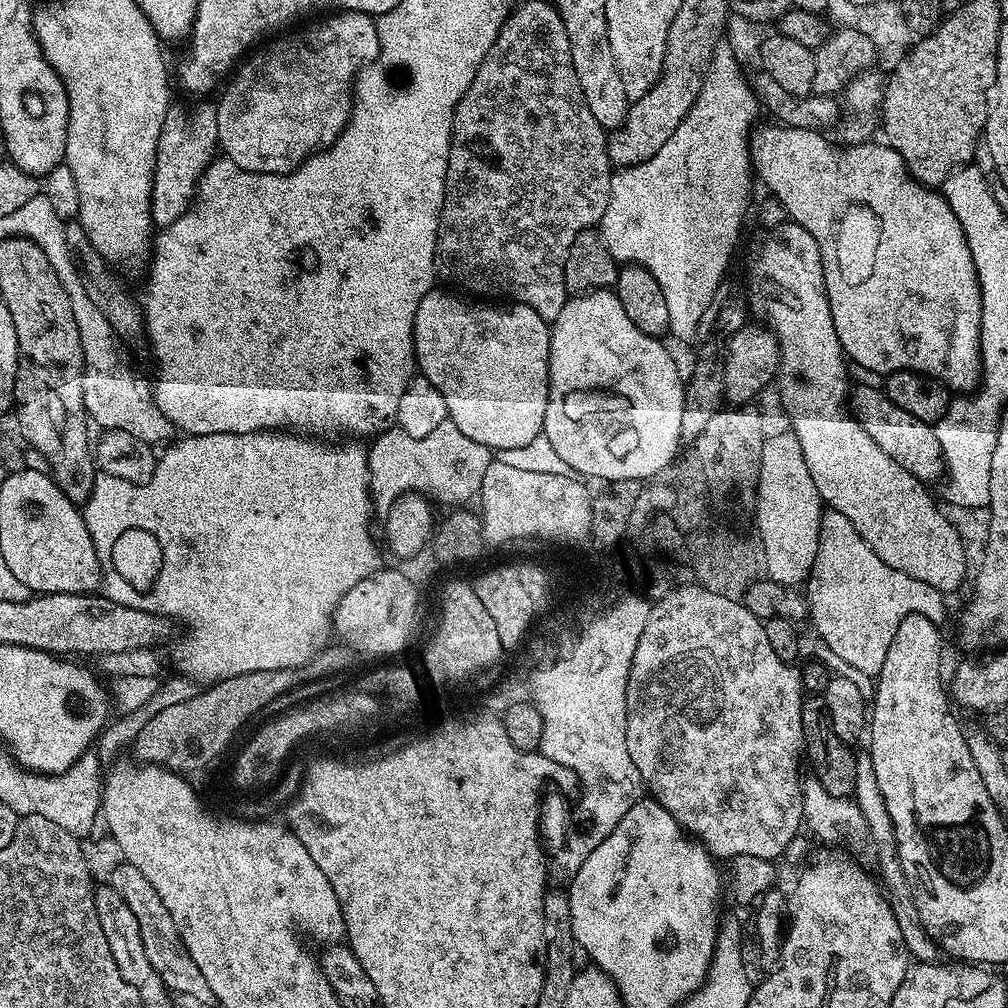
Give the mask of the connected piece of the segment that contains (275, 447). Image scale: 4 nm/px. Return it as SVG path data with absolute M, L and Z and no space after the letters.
M265 430L250 434L202 434L185 435L169 443L159 453L154 474L144 484L135 484L122 478L97 475L90 490L90 498L84 501L82 511L86 530L90 530L94 550L98 554L102 592L122 606L134 606L150 614L158 614L173 621L188 623L188 660L180 660L175 671L193 682L215 682L248 674L250 671L274 670L275 668L301 668L325 647L332 628L332 613L340 599L358 582L381 571L380 552L368 533L372 524L372 491L368 488L368 448L360 442L336 444L327 448L327 443L316 438L305 438L292 430Z

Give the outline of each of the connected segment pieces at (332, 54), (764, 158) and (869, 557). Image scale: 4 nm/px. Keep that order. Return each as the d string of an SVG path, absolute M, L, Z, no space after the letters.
M337 11L325 16L328 16L325 20L320 20L293 36L280 34L272 38L277 40L269 39L263 46L257 47L235 69L231 77L233 80L221 94L220 101L215 101L216 143L219 151L242 170L266 174L292 172L313 152L333 144L347 126L352 116L356 73L375 60L380 52L378 30L375 19L367 12Z
M757 127L750 136L752 167L755 175L769 188L768 192L785 207L787 219L794 224L801 224L818 242L818 250L822 254L822 270L824 285L830 302L830 314L834 318L834 330L838 334L844 355L853 365L865 368L868 372L921 372L923 376L931 376L939 380L945 388L956 394L968 394L979 385L980 371L980 319L982 318L982 298L980 283L974 266L974 258L970 254L970 246L966 242L966 234L962 234L962 222L954 218L954 210L946 202L946 198L937 189L919 184L908 172L902 159L887 143L865 142L845 147L839 152L830 141L824 140L825 133L814 128L776 128Z
M831 510L825 511L820 523L818 556L806 581L806 599L810 621L820 635L819 643L873 678L880 675L902 618L922 614L922 618L943 625L948 616L945 593L910 578L910 574L902 574L902 570L894 570L894 566L886 566L866 546L858 530L850 526L850 518Z

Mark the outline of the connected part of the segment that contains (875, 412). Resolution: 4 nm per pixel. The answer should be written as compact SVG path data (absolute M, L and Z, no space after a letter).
M860 384L857 388L855 385L851 389L851 415L855 416L862 430L866 430L870 438L874 438L874 446L878 446L890 458L894 458L894 462L898 462L902 470L906 470L921 482L936 480L939 476L941 479L946 469L942 446L938 446L938 434L935 427L914 418L914 414L906 414L902 406L894 406L894 402L890 402L887 392L879 387L876 388L871 388L868 384Z

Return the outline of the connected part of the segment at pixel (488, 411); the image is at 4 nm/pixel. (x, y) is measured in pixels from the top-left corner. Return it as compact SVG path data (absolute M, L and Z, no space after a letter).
M433 290L426 294L426 298L422 298L422 302L418 302L418 310L414 314L414 350L416 351L416 367L419 375L425 376L426 379L432 383L434 390L438 390L439 394L446 400L446 410L448 411L447 419L454 422L454 426L458 426L458 430L462 430L462 434L466 434L466 438L474 438L474 442L482 442L482 446L491 448L493 450L499 450L502 448L513 448L514 446L526 446L526 442L534 442L534 438L538 438L542 435L544 430L544 419L546 418L546 402L548 401L548 359L550 358L550 338L552 333L550 331L549 321L538 318L538 314L534 314L534 310L530 310L530 306L525 304L512 304L511 306L504 306L508 308L487 308L487 303L473 302L471 299L465 298L463 295L451 296L448 292L439 292L439 290Z

